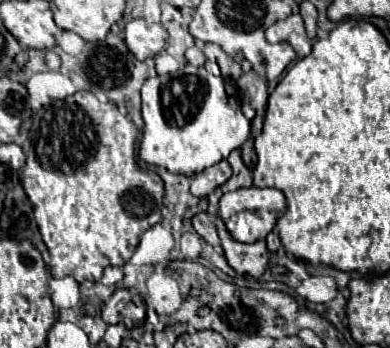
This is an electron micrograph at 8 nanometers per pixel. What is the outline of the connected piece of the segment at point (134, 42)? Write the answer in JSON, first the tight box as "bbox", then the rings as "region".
{"bbox":[124,19,168,61],"region":[[[144,19],[128,21],[124,27],[124,41],[138,61],[158,55],[168,39],[168,31],[160,23],[148,23]]]}

